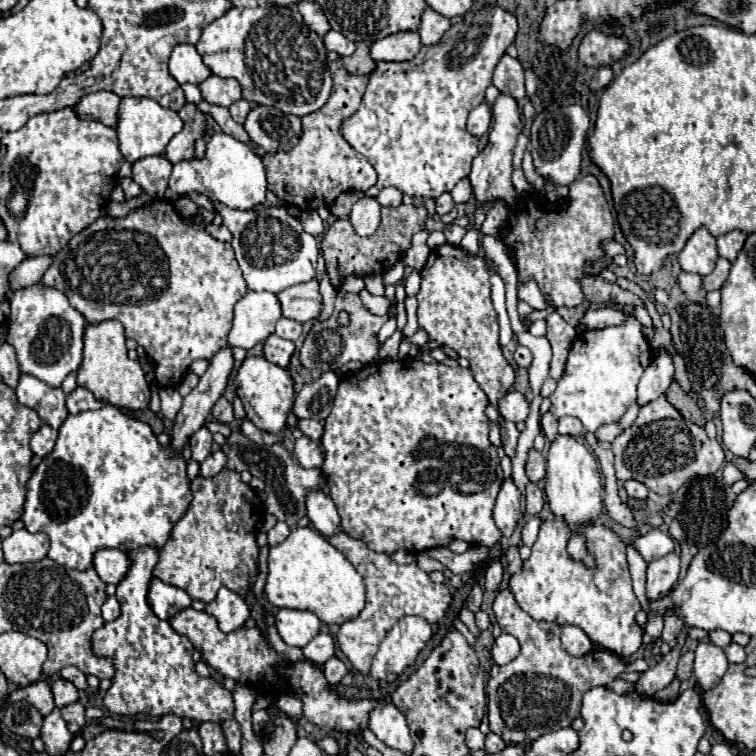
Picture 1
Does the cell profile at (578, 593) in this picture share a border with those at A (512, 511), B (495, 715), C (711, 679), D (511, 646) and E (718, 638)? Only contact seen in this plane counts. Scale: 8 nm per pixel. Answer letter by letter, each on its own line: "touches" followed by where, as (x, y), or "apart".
A: apart
B: touches (526, 611)
C: apart
D: apart
E: apart

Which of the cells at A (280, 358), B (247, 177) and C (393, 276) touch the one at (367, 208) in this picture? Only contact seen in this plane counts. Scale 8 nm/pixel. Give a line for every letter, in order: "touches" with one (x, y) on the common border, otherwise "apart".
A: apart
B: apart
C: apart

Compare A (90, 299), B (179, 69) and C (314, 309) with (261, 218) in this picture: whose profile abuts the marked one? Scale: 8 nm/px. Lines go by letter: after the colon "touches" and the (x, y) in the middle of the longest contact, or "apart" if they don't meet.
A: touches (238, 265)
B: apart
C: touches (295, 284)

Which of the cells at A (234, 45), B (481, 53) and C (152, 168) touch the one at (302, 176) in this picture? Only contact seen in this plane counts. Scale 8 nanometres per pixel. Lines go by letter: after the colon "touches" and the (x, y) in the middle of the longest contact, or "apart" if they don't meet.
A: touches (329, 94)
B: touches (348, 141)
C: apart

